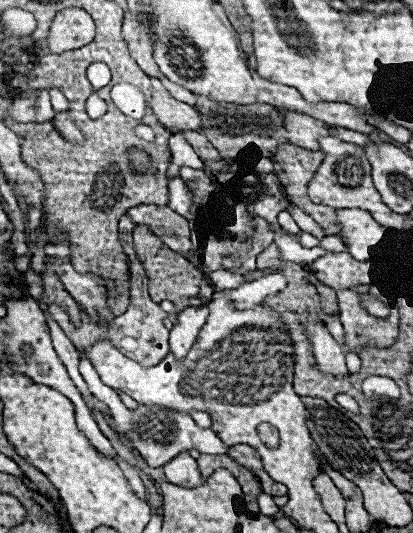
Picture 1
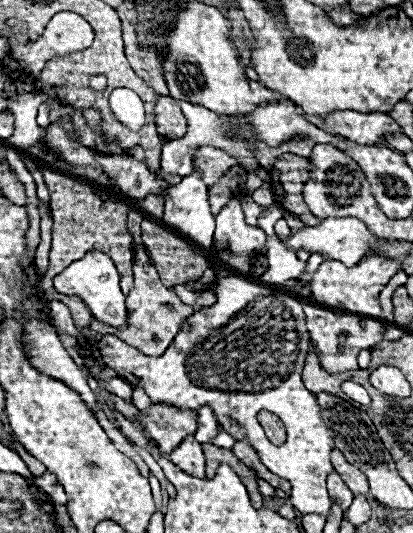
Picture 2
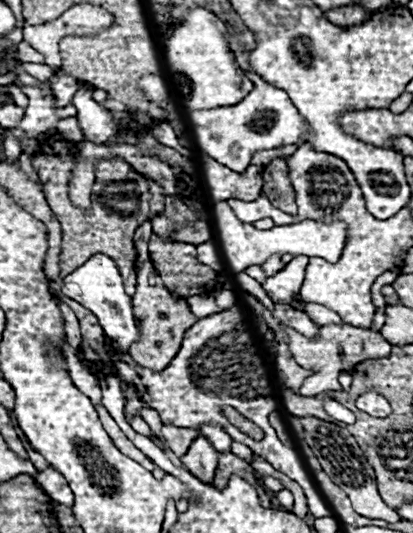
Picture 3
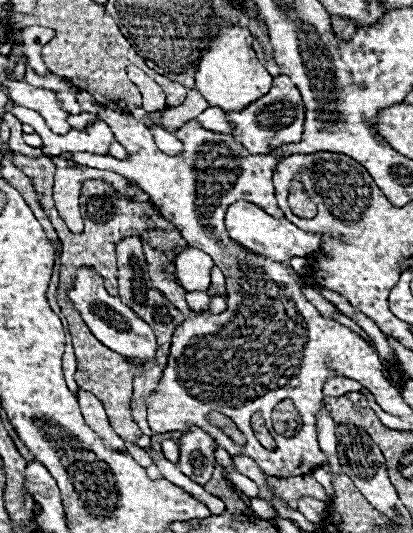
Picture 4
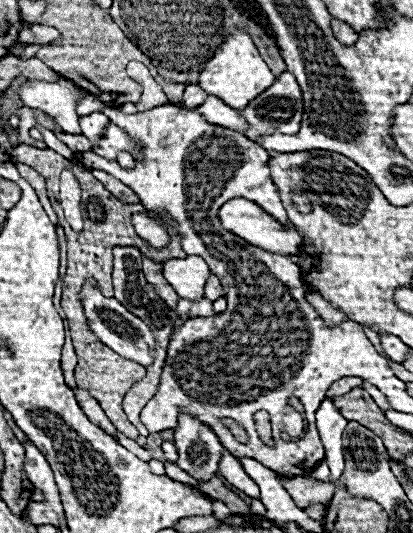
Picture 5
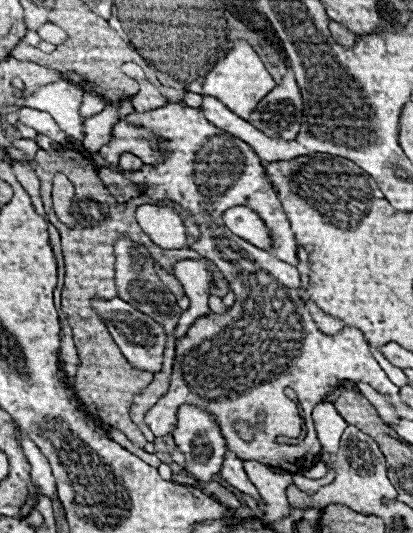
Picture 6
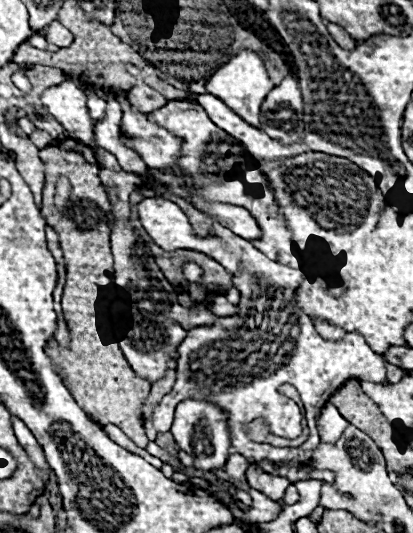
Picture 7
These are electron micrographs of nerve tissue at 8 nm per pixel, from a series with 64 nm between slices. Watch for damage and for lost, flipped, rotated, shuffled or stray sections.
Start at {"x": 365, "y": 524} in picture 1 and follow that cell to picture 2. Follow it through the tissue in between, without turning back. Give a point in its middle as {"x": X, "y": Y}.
{"x": 360, "y": 513}

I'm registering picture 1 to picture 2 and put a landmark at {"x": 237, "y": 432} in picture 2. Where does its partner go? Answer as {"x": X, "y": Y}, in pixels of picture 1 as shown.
{"x": 232, "y": 442}

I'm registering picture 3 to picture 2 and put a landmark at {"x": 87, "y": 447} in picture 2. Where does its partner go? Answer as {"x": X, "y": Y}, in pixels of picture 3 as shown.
{"x": 93, "y": 451}

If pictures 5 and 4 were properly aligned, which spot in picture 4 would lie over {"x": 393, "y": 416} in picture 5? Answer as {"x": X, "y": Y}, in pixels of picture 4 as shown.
{"x": 389, "y": 421}

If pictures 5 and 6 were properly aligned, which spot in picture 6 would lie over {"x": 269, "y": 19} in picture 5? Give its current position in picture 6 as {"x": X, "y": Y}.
{"x": 268, "y": 23}

